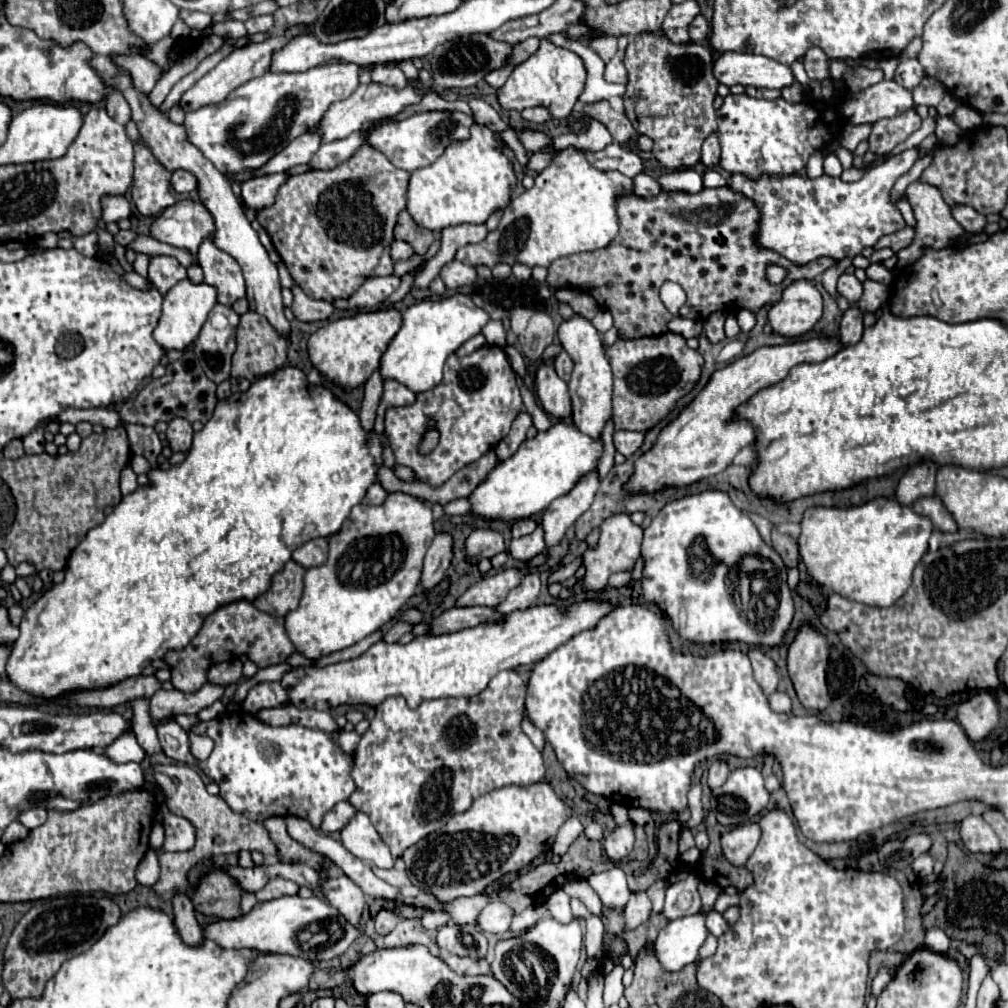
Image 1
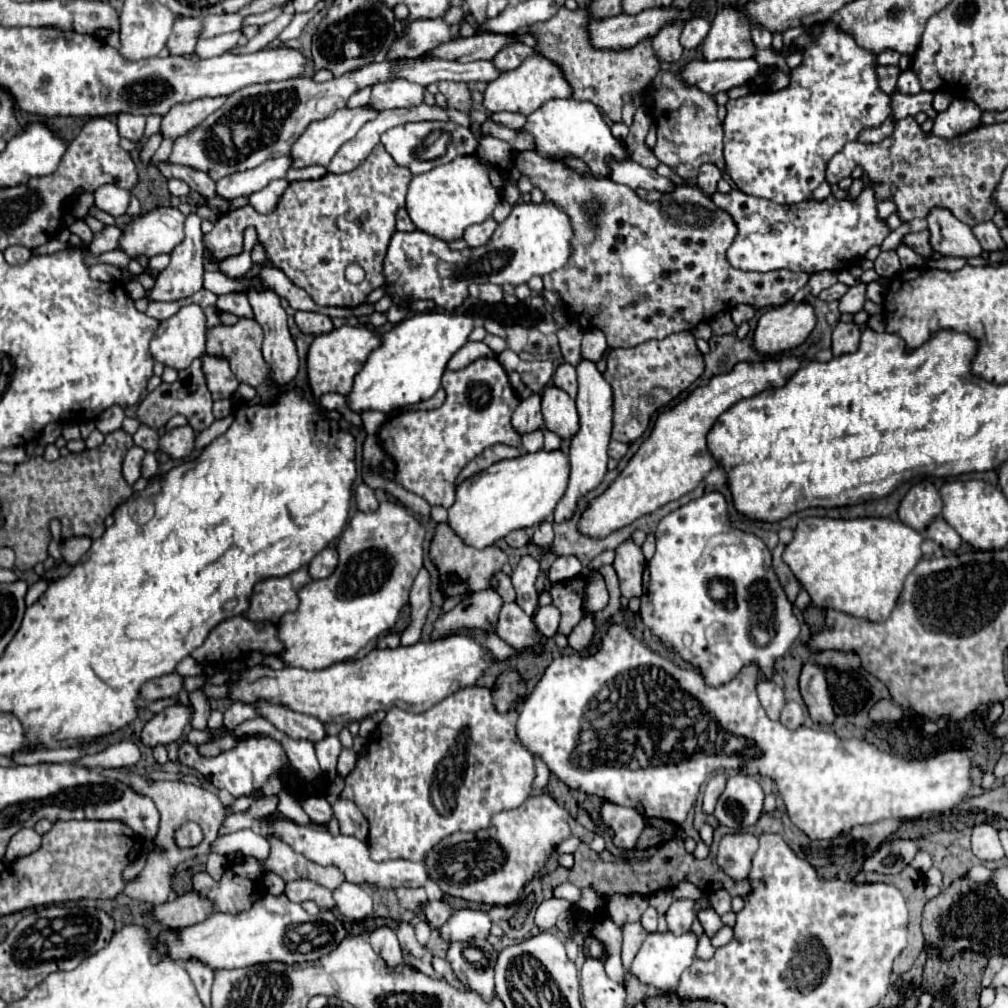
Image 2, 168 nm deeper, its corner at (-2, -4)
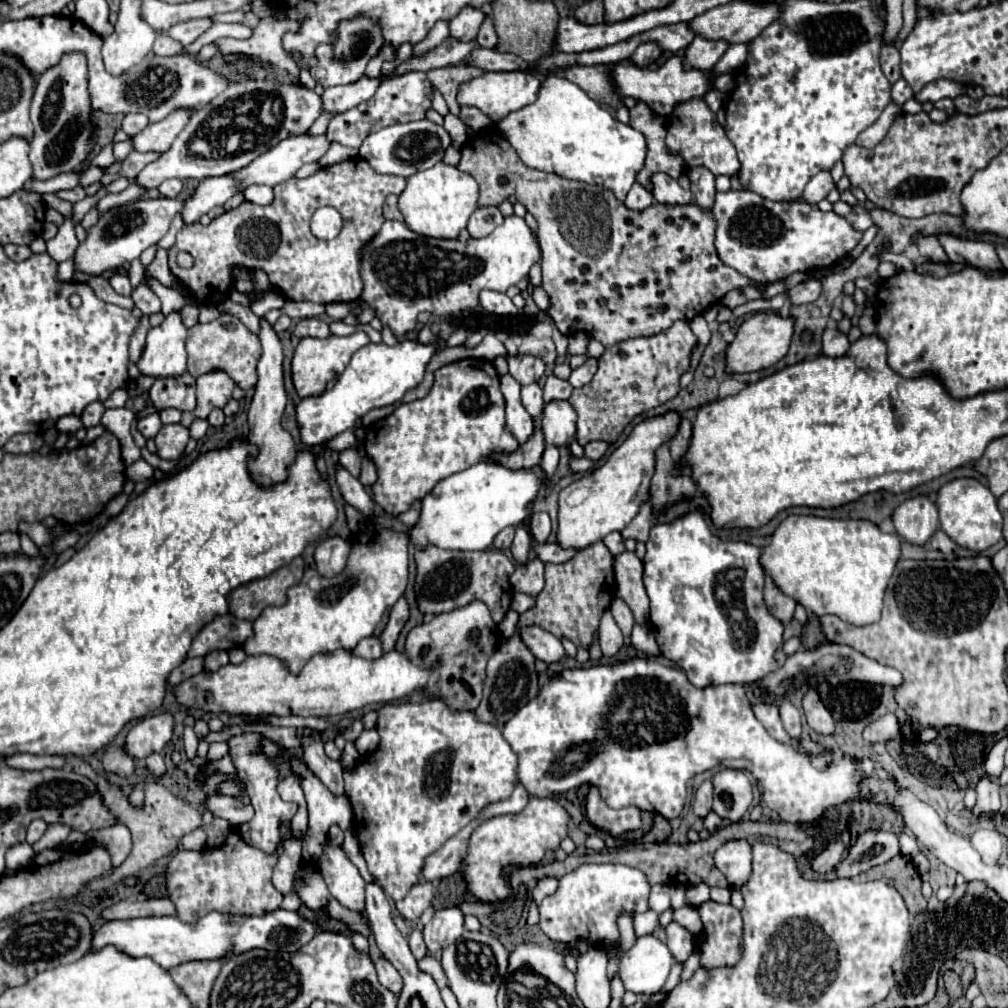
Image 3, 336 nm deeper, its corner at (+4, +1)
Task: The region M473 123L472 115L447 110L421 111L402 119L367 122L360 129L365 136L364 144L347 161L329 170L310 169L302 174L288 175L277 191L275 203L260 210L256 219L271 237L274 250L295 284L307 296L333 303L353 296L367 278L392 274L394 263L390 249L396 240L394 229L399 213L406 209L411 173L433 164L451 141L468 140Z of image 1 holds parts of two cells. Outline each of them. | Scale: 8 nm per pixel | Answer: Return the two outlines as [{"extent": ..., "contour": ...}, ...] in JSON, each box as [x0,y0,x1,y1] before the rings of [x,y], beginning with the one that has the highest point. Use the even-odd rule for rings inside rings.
[{"extent":[360,111,475,172],"contour":[[[421,111],[402,119],[382,118],[379,121],[367,122],[360,131],[365,136],[365,144],[375,147],[389,159],[393,166],[407,172],[433,164],[451,141],[463,141],[470,138],[475,123],[472,115],[459,111]]]},{"extent":[257,144,411,302],"contour":[[[362,144],[345,162],[329,170],[308,170],[288,175],[279,187],[275,203],[257,214],[257,221],[271,237],[280,261],[289,270],[295,284],[311,298],[335,302],[348,299],[367,278],[389,276],[394,271],[390,258],[391,244],[396,240],[395,225],[399,213],[406,209],[406,192],[411,173],[393,166],[375,147]]]}]

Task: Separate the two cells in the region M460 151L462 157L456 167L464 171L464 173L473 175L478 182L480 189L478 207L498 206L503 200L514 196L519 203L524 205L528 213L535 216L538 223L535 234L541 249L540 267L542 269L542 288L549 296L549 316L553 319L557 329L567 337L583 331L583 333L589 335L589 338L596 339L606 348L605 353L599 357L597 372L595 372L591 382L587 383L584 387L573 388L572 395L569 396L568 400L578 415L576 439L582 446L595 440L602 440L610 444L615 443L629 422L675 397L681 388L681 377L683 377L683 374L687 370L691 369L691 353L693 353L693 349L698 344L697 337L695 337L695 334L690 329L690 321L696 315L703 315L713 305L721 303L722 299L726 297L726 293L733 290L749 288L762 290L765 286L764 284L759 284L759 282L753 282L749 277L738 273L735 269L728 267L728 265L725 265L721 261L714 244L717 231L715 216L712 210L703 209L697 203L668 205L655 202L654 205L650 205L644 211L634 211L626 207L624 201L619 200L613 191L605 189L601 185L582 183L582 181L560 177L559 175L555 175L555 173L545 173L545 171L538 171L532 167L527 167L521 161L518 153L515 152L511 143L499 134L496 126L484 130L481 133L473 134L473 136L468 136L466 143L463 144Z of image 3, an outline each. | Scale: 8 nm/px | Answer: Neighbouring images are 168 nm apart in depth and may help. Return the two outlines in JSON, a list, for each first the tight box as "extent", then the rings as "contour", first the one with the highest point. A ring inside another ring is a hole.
[{"extent":[456,126,765,348],"contour":[[[496,126],[484,130],[481,133],[473,134],[473,136],[468,136],[466,143],[463,144],[460,151],[462,157],[456,167],[464,171],[464,173],[473,175],[478,182],[480,189],[478,207],[498,206],[503,200],[514,196],[519,203],[524,205],[528,213],[535,216],[538,223],[535,234],[541,249],[540,267],[542,269],[542,288],[547,292],[550,300],[549,316],[553,319],[557,329],[567,337],[583,331],[583,333],[589,335],[589,338],[596,339],[605,346],[605,348],[619,344],[621,341],[627,341],[627,339],[650,337],[656,335],[656,333],[670,329],[677,321],[690,322],[696,315],[703,315],[708,308],[721,303],[722,299],[726,297],[726,293],[733,290],[749,288],[762,290],[765,286],[764,284],[759,284],[759,282],[753,282],[749,277],[738,273],[735,269],[728,267],[728,265],[725,265],[725,263],[721,261],[714,244],[717,231],[715,216],[712,210],[703,209],[699,207],[697,203],[691,202],[685,205],[668,205],[655,202],[654,205],[650,205],[644,211],[634,211],[626,207],[624,201],[619,200],[613,191],[605,189],[605,187],[601,185],[582,183],[582,181],[560,177],[559,175],[555,175],[555,173],[545,173],[545,171],[538,171],[532,167],[527,167],[527,165],[521,161],[518,153],[515,152],[511,143],[499,134]]]},{"extent":[568,321,698,446],"contour":[[[677,321],[670,329],[656,335],[627,339],[606,347],[605,353],[599,357],[597,372],[591,382],[584,387],[573,388],[569,396],[568,401],[578,415],[577,442],[582,446],[595,440],[615,443],[629,422],[675,397],[681,388],[681,377],[691,369],[691,353],[697,344],[698,339],[690,329],[690,322]]]}]

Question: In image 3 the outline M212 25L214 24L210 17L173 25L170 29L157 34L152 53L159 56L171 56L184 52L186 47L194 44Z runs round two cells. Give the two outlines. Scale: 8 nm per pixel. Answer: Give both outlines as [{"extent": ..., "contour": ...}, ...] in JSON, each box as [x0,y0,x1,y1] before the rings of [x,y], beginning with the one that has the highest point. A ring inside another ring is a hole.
[{"extent":[162,17,213,48],"contour":[[[210,17],[184,21],[182,24],[173,25],[170,29],[162,31],[162,34],[166,34],[168,37],[172,37],[180,41],[184,48],[194,44],[199,37],[203,36],[203,33],[208,31],[212,27],[213,21]]]},{"extent":[152,33,184,56],"contour":[[[159,33],[154,41],[152,53],[159,56],[171,56],[184,52],[184,45],[166,34]]]}]

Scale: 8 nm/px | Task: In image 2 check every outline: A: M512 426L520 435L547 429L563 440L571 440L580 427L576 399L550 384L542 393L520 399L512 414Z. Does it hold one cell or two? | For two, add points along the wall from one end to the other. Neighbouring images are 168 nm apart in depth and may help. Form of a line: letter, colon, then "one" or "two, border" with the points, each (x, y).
A: two, border (540, 393), (541, 415), (544, 428)

